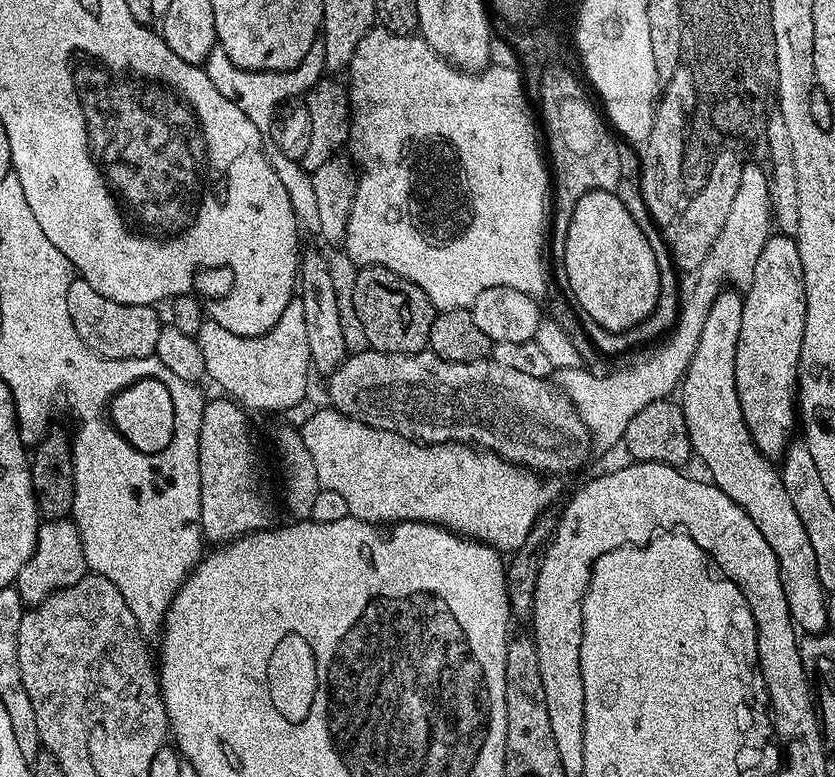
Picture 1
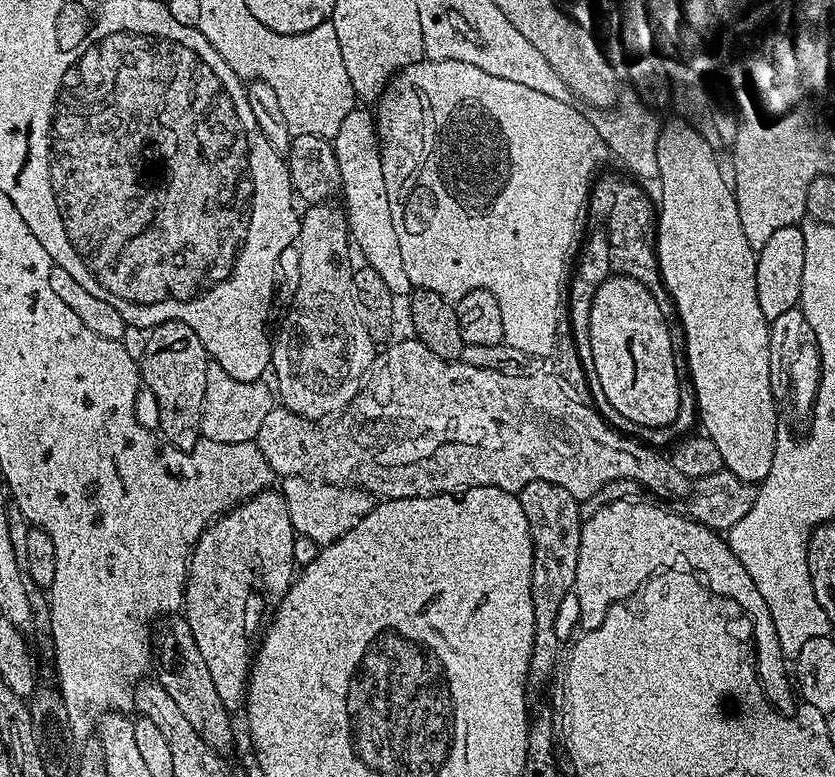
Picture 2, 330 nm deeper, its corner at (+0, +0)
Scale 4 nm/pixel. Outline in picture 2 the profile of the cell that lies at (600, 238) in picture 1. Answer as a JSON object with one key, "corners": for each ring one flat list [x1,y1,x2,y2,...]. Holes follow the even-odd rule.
{"corners":[[612,274,602,282,594,294,593,306,590,309,590,361,591,371,600,368,599,385,603,385,607,397,604,404,612,407,629,425,634,422,652,424,656,428,671,429,672,423,680,416,682,397,676,388,673,375,672,358,668,349,667,332,660,319,658,302,644,286,629,276]]}

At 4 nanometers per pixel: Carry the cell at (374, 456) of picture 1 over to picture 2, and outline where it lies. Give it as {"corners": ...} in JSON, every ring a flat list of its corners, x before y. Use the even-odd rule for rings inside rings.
{"corners":[[307,476,283,477,282,495,286,506,290,510,290,522,294,526,297,536,314,538,321,546,333,544,342,534,354,530,366,514,374,507,374,497,370,492,361,488,350,488,339,484,325,484]]}

